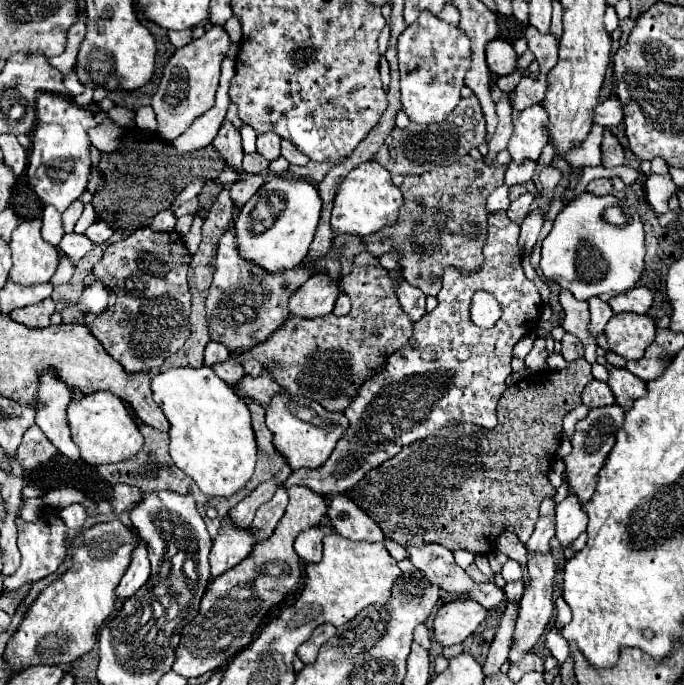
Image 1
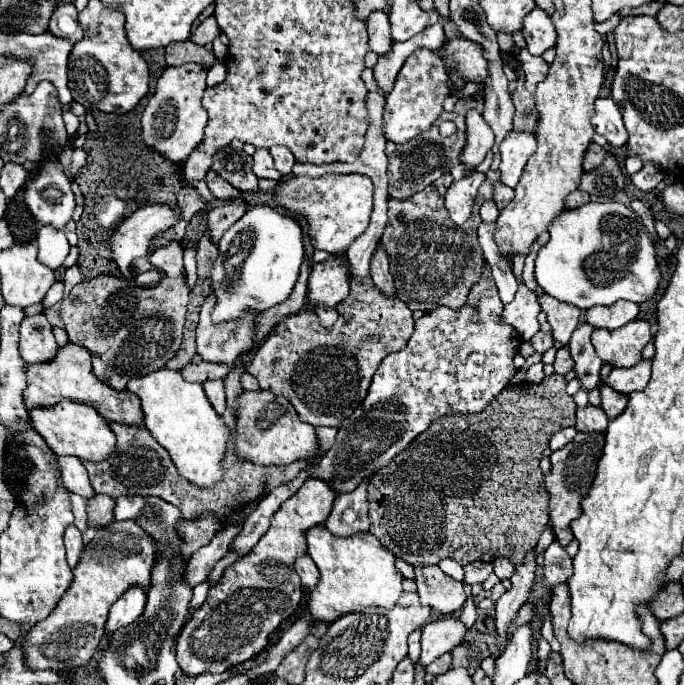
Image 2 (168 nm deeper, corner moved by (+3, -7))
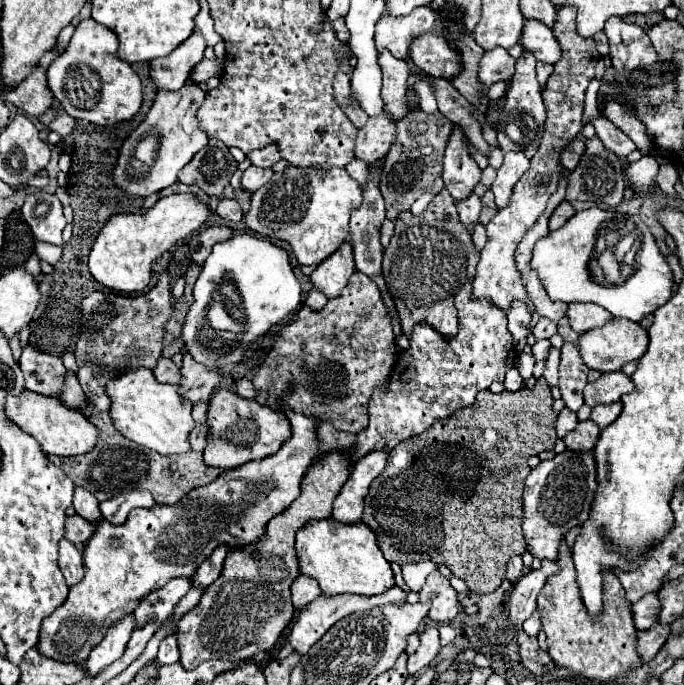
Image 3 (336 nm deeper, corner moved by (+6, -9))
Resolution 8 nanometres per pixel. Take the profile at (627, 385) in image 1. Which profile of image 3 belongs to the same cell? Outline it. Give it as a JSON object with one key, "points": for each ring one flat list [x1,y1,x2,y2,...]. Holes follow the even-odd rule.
{"points":[[614,401,610,405,598,405,590,413,590,421,594,421,600,429,604,429,620,415,620,411,622,411,622,401]]}

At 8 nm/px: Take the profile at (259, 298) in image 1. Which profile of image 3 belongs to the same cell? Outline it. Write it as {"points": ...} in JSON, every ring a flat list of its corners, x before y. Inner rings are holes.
{"points":[[184,355,184,361,180,365,180,375,182,379,178,383,178,393,184,401,190,401,192,405,208,401,222,377,220,371,206,371,206,367,194,363,190,355]]}

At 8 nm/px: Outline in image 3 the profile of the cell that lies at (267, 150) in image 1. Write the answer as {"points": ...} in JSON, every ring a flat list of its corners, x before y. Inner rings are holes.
{"points":[[248,167,244,173,242,173,242,179,240,179,240,185,244,191,248,193,254,193,256,189,260,189,262,185,266,185,266,181,270,179,272,175,272,169,260,169,260,167]]}

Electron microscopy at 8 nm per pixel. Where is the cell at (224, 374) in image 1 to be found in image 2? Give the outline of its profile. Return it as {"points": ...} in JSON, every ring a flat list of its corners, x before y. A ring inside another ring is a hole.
{"points":[[207,381,207,383,203,383,203,389,205,389,211,405,217,407,217,411,223,415,225,413,225,389,223,389,223,381]]}

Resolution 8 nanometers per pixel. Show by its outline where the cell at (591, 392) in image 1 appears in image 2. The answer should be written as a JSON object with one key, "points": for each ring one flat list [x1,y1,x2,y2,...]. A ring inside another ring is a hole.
{"points":[[587,405,587,407,577,407,577,431,605,431,607,429,607,417,601,407]]}

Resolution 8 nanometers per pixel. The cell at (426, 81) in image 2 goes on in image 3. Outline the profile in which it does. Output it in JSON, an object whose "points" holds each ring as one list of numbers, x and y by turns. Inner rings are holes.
{"points":[[386,113,378,115,378,119,368,119,354,139,354,157,368,165,386,157,390,145,394,143,396,127,398,123,394,123]]}

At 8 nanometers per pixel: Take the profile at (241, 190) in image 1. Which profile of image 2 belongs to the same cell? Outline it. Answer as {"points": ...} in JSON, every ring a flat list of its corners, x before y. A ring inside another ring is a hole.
{"points":[[233,199,233,201,225,201,217,207,213,207,209,211,209,221,207,221,207,227,211,231,211,237,213,241,217,243,219,237,239,219,243,217,243,213,247,211,247,203,245,199]]}

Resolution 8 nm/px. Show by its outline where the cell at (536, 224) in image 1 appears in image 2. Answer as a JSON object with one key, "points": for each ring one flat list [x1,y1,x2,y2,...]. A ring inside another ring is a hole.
{"points":[[521,281,515,299,505,305,501,321,505,321,507,325,513,325,521,333,521,337,529,341,539,331,539,321,537,321,539,313,541,313,541,307,535,293,527,289,525,283]]}

